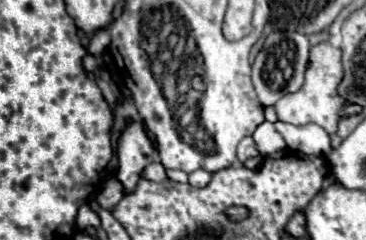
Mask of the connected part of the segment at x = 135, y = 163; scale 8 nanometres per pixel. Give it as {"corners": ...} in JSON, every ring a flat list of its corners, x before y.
{"corners":[[132,122,126,132,118,140,118,178,124,184,126,192,132,192,136,182,140,180,140,172,144,166,156,160,156,152,152,148,152,142,144,134,144,128,140,122]]}

